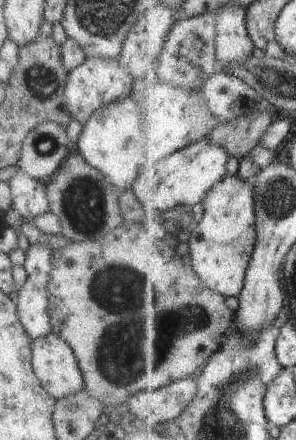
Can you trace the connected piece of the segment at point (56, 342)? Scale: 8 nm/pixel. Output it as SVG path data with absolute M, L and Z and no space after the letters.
M51 331L44 338L31 343L31 365L42 390L54 401L70 398L84 390L84 381L74 353Z

